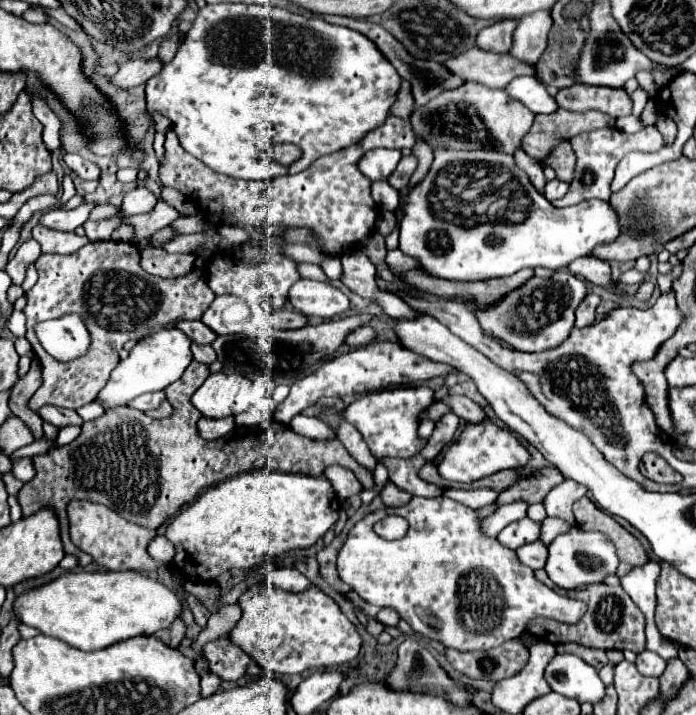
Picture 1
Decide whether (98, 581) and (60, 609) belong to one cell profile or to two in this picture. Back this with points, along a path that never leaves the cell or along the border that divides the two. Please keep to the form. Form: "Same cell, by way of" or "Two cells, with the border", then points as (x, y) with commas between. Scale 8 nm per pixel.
Same cell, by way of (94, 593)

